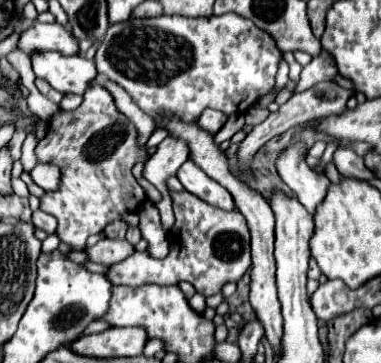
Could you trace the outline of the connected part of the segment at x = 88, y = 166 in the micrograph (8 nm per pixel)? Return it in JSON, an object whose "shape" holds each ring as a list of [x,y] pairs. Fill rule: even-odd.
{"shape":[[[94,85],[84,93],[84,99],[78,109],[74,111],[56,111],[50,117],[48,123],[48,135],[38,143],[36,147],[36,157],[40,163],[52,163],[60,167],[60,187],[54,193],[46,193],[40,199],[40,209],[54,215],[58,219],[58,231],[56,235],[60,237],[62,243],[70,245],[72,251],[84,251],[86,249],[86,239],[94,233],[104,231],[104,227],[120,219],[122,213],[126,211],[138,211],[140,203],[146,199],[142,187],[132,175],[132,165],[136,161],[144,161],[148,157],[146,147],[136,145],[136,129],[130,127],[128,119],[116,111],[110,93],[102,85]]]}

